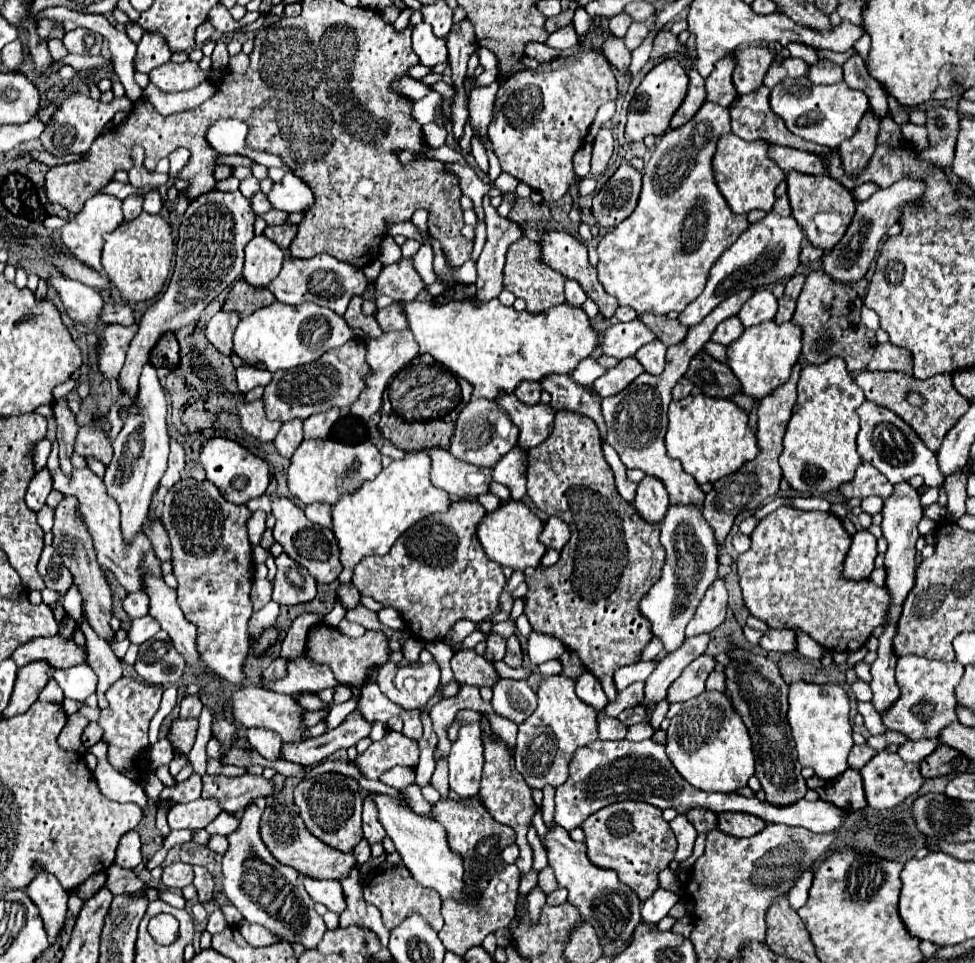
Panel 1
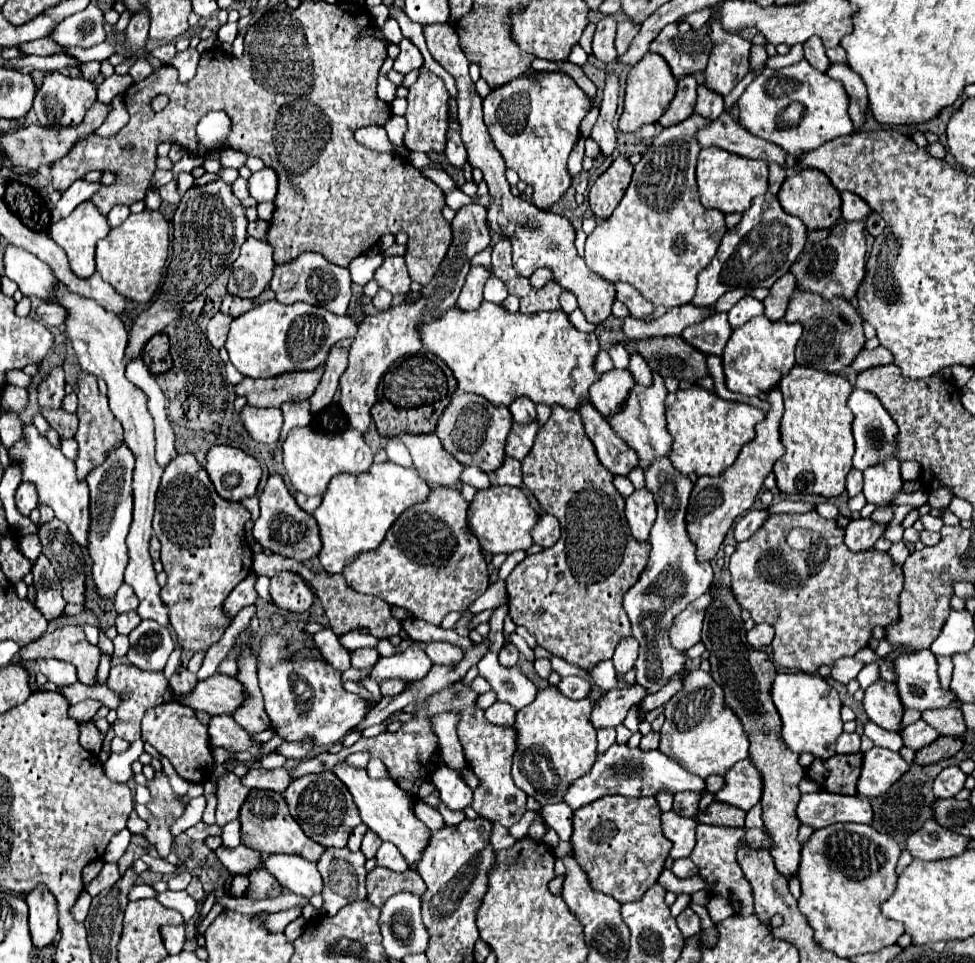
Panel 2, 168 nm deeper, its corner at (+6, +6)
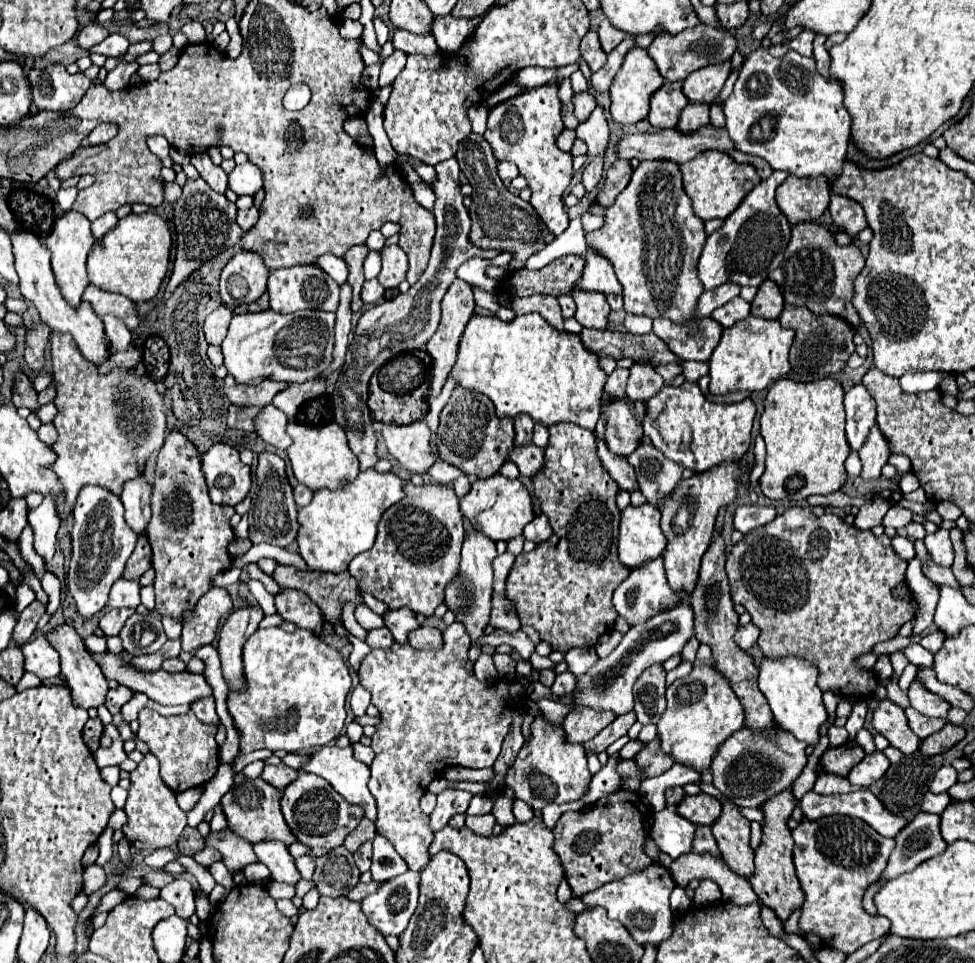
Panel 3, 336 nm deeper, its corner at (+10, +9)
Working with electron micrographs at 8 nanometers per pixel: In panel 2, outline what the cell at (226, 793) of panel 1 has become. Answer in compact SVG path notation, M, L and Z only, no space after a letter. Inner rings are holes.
M250 768L246 776L242 776L242 784L250 790L274 790L284 792L290 784L290 776L284 768L264 770L264 768Z

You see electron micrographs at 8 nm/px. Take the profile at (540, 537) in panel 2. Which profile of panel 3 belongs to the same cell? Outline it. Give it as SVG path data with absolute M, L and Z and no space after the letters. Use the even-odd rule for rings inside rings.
M538 515L538 517L534 517L534 521L528 523L528 525L524 527L524 533L522 533L522 535L524 535L524 539L534 541L534 543L542 543L542 541L546 541L546 539L552 535L552 527L550 527L546 515Z

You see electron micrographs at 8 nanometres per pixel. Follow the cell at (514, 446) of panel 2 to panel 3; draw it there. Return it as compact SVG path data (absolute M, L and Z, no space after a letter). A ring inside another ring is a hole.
M536 445L514 447L510 453L510 461L514 461L522 475L534 477L544 467L544 451Z

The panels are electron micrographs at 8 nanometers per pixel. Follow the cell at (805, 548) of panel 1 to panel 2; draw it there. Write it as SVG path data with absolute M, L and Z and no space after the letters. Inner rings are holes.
M810 510L810 512L806 512L806 514L770 514L768 520L760 526L760 530L758 530L750 540L740 542L740 544L736 546L736 552L730 556L730 574L732 574L732 592L734 592L736 600L738 600L738 604L740 604L744 610L748 610L748 612L752 614L752 620L754 620L756 624L768 622L768 624L772 624L774 630L776 630L776 636L774 636L774 642L772 642L772 660L774 660L774 664L776 664L776 666L784 666L784 668L798 668L798 670L804 670L804 672L808 672L808 674L814 674L820 664L832 666L834 660L838 660L838 658L842 658L842 656L852 656L852 654L856 654L856 650L868 646L868 640L872 638L872 628L874 628L874 626L886 628L888 624L892 624L892 620L898 620L898 616L900 616L900 614L898 614L898 596L900 596L900 592L902 592L902 578L904 578L902 566L894 564L894 562L888 558L886 552L878 552L878 550L874 550L874 548L870 550L870 556L868 556L868 552L864 552L864 554L852 554L852 552L846 548L846 544L844 544L844 530L836 524L836 520L826 520L826 518L822 518L816 510ZM798 526L810 530L810 534L812 534L812 544L810 544L810 548L806 548L806 550L792 550L792 548L788 546L788 542L786 542L788 532L790 532L792 528L798 528Z

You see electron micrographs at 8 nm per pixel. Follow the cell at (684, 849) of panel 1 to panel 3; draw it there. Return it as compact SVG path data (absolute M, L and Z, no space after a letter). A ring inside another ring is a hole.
M664 809L652 815L650 837L672 859L678 859L680 855L692 851L694 831L696 831L696 825L692 825L672 809Z

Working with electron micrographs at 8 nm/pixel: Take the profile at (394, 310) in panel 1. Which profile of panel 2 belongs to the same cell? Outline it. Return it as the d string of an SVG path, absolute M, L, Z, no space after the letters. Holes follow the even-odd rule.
M380 290L372 298L372 310L376 310L376 312L386 312L390 306L392 306L392 294L386 290Z

